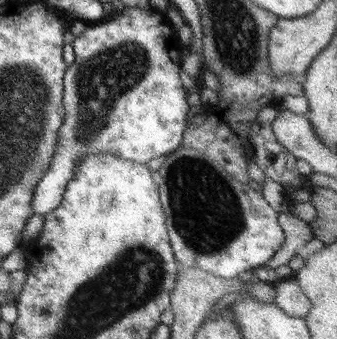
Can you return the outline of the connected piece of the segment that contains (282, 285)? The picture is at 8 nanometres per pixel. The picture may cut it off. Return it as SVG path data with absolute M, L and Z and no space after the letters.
M288 277L284 280L277 279L275 281L274 301L275 304L286 316L292 318L304 318L311 309L311 304L302 292L300 287Z

